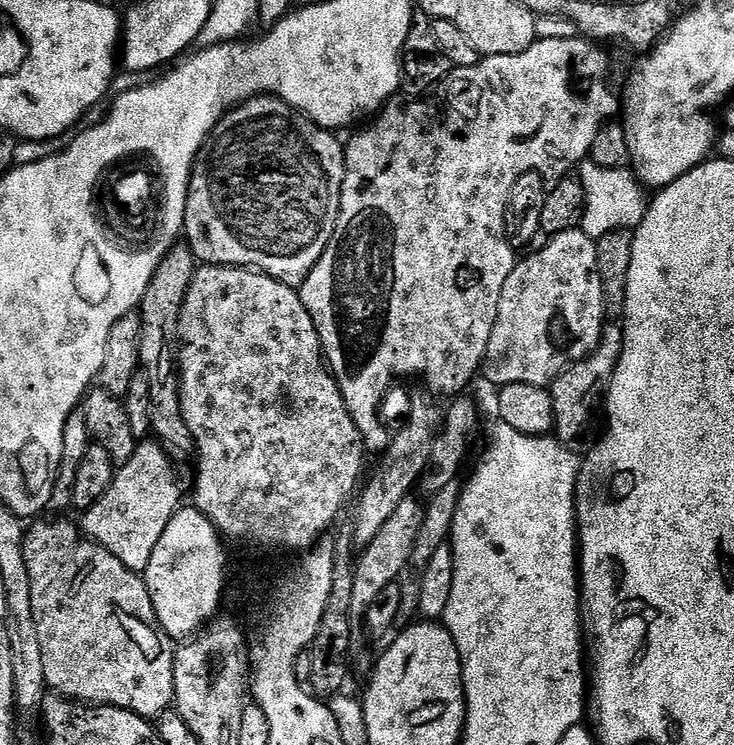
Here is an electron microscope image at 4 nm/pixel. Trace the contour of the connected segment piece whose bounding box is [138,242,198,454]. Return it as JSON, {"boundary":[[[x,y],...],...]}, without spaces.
{"boundary":[[[180,242],[173,246],[162,258],[158,270],[154,270],[154,278],[150,278],[150,286],[146,286],[146,294],[138,309],[140,318],[140,363],[143,371],[156,385],[152,388],[148,400],[152,403],[152,432],[155,439],[170,454],[176,452],[191,453],[194,441],[190,430],[180,413],[180,394],[175,383],[164,384],[174,376],[174,360],[168,357],[168,339],[173,339],[180,322],[182,302],[188,293],[192,276],[196,273],[198,261],[192,255],[187,243]]]}

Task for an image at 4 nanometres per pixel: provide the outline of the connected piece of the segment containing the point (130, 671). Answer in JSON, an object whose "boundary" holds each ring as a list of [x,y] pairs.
{"boundary":[[[52,520],[49,524],[36,524],[33,528],[29,527],[24,534],[24,557],[26,558],[26,570],[30,574],[30,606],[34,610],[34,627],[38,629],[38,643],[42,649],[42,667],[46,673],[46,682],[48,688],[53,693],[59,694],[73,702],[79,702],[85,706],[103,706],[106,708],[121,708],[122,710],[130,710],[134,714],[145,718],[159,717],[160,713],[167,712],[173,707],[174,704],[174,670],[172,669],[172,661],[174,659],[174,648],[171,643],[166,639],[158,618],[154,614],[154,602],[150,602],[150,590],[146,586],[143,575],[138,572],[132,572],[125,564],[118,562],[118,558],[114,558],[114,554],[110,554],[110,550],[106,550],[102,545],[96,544],[93,540],[87,539],[82,535],[81,529],[76,528],[68,520]]]}

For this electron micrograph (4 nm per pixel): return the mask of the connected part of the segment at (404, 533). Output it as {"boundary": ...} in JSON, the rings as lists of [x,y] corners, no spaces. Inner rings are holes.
{"boundary":[[[407,498],[398,502],[398,508],[390,514],[390,518],[386,519],[385,525],[382,526],[382,530],[378,530],[374,540],[363,545],[361,552],[364,553],[361,556],[359,553],[352,569],[354,594],[350,597],[350,610],[353,617],[364,618],[370,605],[373,604],[374,598],[377,598],[386,586],[399,581],[402,566],[406,566],[406,562],[410,558],[410,550],[414,550],[414,538],[418,538],[424,509],[425,505],[419,504],[414,498]]]}

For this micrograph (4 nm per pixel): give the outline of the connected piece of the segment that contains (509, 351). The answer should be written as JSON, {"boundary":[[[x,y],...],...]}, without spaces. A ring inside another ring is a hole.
{"boundary":[[[583,230],[560,232],[547,241],[541,252],[519,261],[516,269],[502,286],[502,298],[498,302],[498,318],[486,346],[482,376],[495,386],[529,384],[543,388],[568,367],[577,364],[585,356],[596,351],[606,332],[606,297],[598,274],[596,241]]]}

